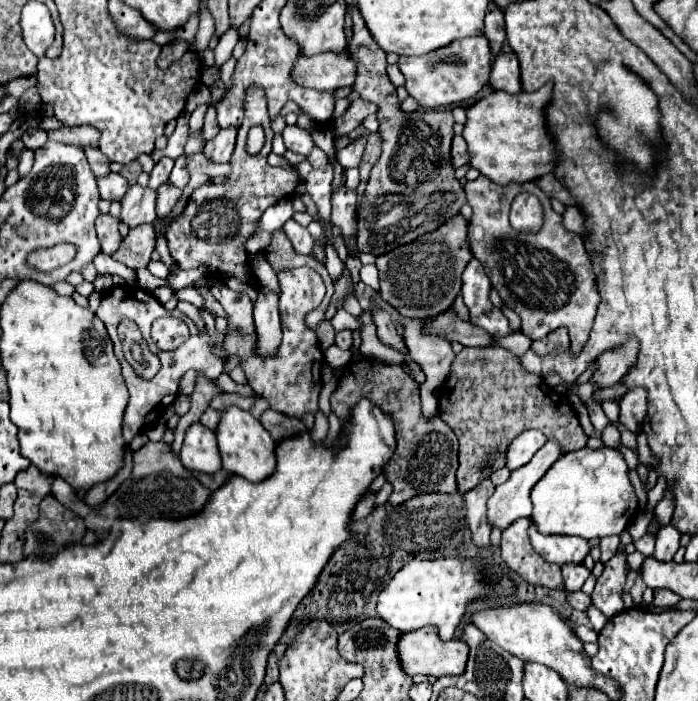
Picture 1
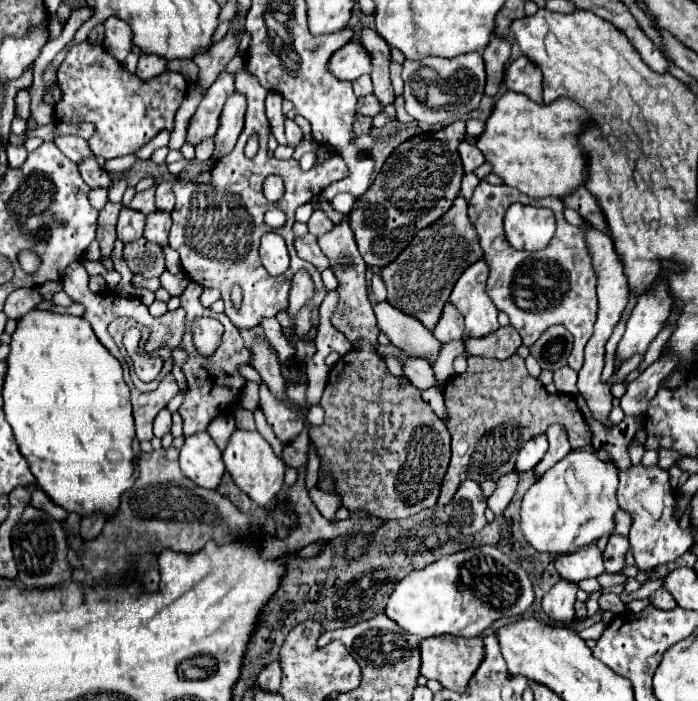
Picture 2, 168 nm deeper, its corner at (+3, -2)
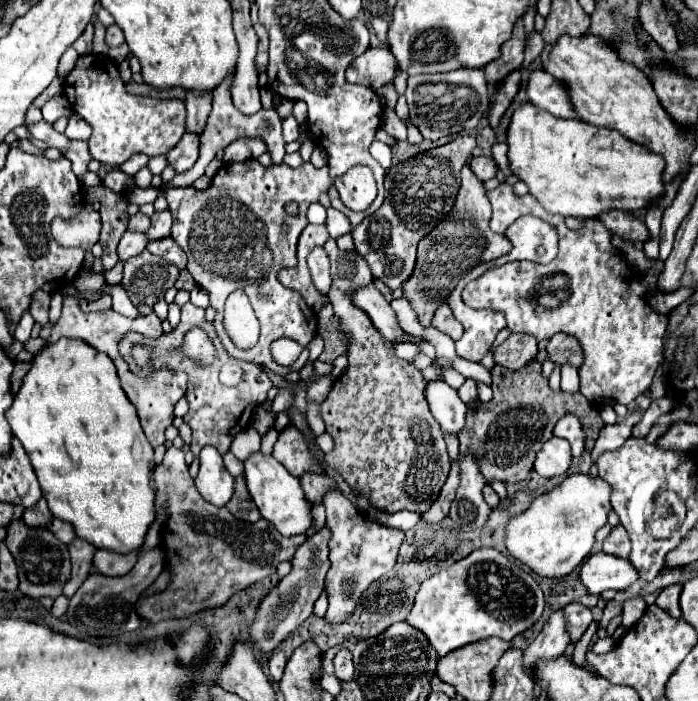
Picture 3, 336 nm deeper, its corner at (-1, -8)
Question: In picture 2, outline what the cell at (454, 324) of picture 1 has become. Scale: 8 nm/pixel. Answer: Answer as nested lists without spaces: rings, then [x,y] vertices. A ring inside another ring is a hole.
[[[512,326],[498,328],[496,332],[484,336],[484,338],[468,338],[462,340],[466,354],[476,354],[476,356],[486,356],[486,358],[510,358],[516,348],[522,344],[520,334]]]

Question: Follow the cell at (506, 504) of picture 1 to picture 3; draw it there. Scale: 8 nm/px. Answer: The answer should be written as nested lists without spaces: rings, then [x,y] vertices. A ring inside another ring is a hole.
[[[564,414],[554,428],[554,436],[566,438],[572,446],[572,454],[580,456],[584,452],[584,428],[574,414]]]

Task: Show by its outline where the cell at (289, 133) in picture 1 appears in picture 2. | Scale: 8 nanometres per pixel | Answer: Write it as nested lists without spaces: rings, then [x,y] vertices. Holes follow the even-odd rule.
[[[286,120],[284,126],[286,126],[286,142],[288,142],[288,146],[296,148],[302,142],[302,130],[300,130],[300,126],[294,120]]]

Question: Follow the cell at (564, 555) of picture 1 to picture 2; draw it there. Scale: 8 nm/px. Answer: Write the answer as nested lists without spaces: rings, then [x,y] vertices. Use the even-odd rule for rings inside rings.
[[[592,544],[584,550],[572,552],[572,554],[560,554],[554,556],[552,562],[562,578],[568,578],[570,582],[580,582],[584,578],[596,578],[604,572],[602,566],[602,552]]]

